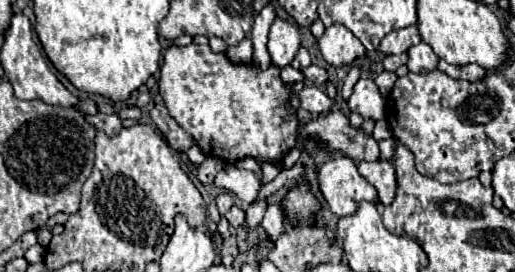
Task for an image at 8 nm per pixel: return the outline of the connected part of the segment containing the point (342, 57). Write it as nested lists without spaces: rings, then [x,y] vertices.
[[[333,24],[325,30],[325,34],[319,38],[319,50],[325,62],[331,66],[347,66],[365,54],[365,46],[359,42],[359,38],[355,38],[353,32],[341,24]]]

